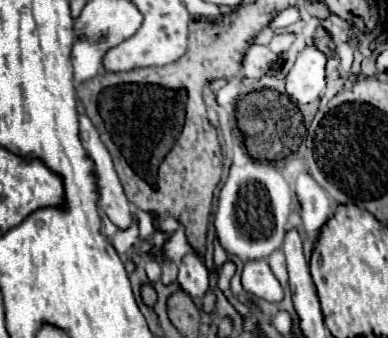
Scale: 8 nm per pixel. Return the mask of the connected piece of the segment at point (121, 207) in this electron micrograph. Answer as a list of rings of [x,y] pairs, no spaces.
[[[80,115],[80,139],[96,165],[96,177],[100,185],[100,207],[118,229],[128,229],[134,221],[130,203],[124,195],[118,175],[114,173],[114,165],[108,149],[102,145],[92,121],[84,115]]]

